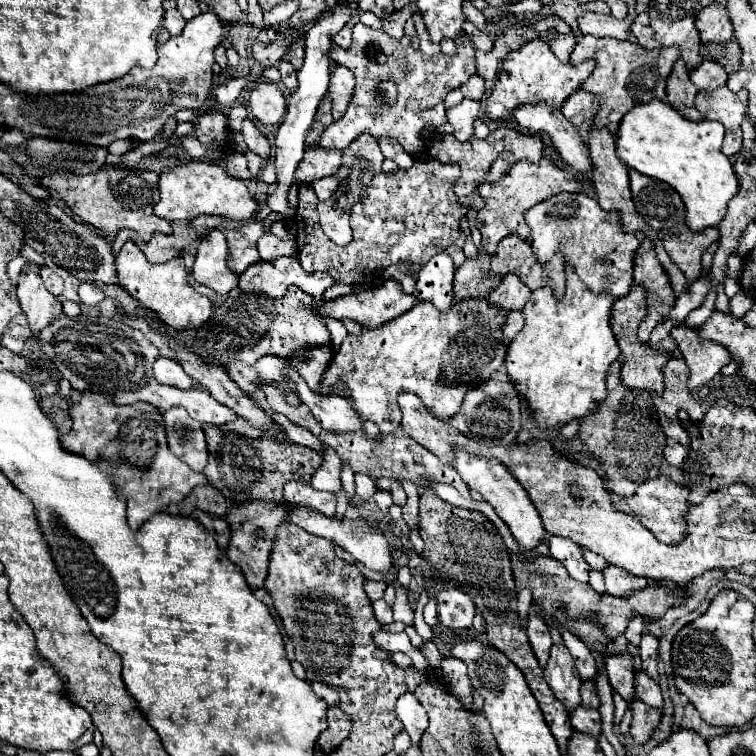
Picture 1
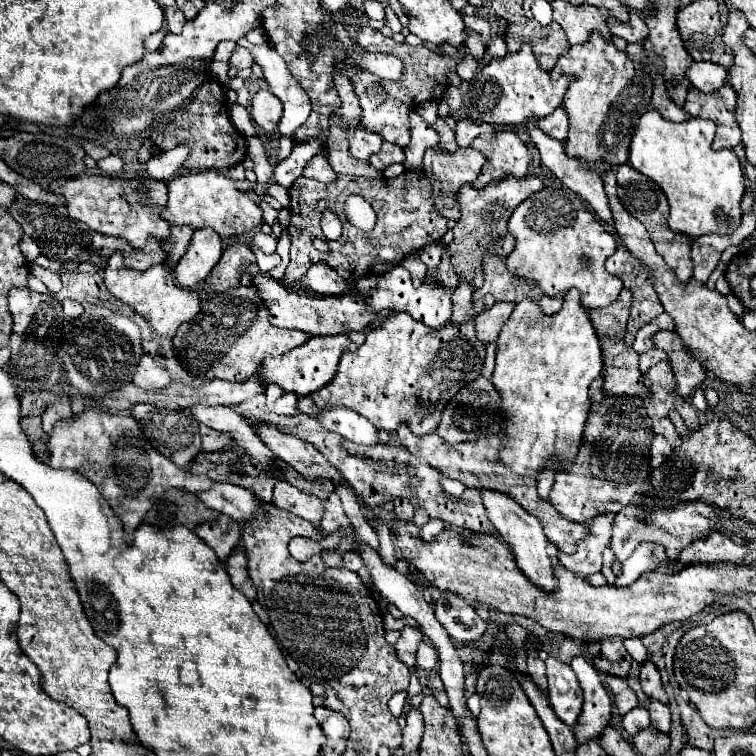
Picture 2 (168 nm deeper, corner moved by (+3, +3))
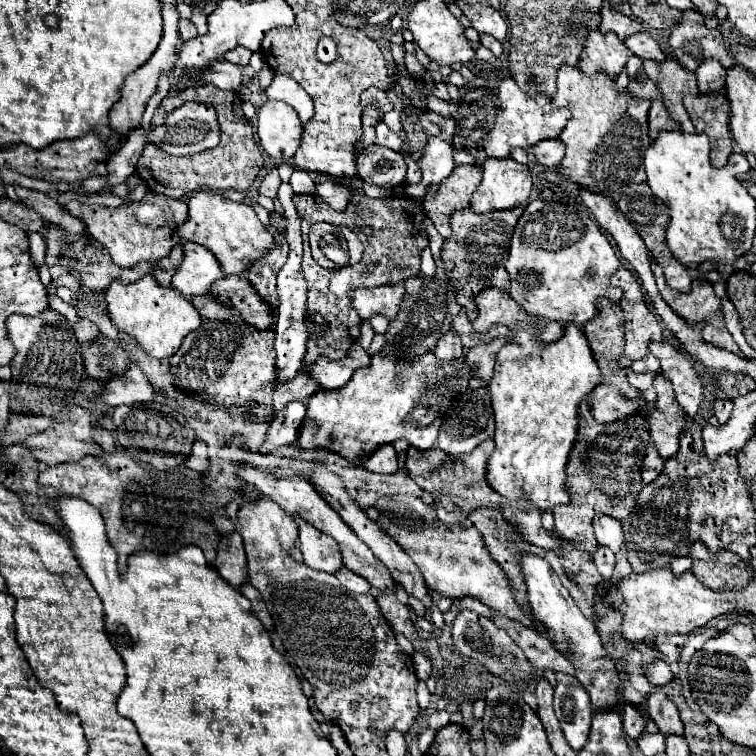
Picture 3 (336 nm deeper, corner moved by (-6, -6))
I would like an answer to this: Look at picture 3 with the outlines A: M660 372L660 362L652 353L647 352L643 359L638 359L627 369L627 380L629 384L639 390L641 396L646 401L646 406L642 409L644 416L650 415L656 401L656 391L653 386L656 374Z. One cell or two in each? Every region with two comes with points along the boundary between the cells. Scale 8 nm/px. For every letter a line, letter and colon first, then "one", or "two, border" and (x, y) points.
A: two, border (629, 369), (634, 372), (652, 371), (655, 374)

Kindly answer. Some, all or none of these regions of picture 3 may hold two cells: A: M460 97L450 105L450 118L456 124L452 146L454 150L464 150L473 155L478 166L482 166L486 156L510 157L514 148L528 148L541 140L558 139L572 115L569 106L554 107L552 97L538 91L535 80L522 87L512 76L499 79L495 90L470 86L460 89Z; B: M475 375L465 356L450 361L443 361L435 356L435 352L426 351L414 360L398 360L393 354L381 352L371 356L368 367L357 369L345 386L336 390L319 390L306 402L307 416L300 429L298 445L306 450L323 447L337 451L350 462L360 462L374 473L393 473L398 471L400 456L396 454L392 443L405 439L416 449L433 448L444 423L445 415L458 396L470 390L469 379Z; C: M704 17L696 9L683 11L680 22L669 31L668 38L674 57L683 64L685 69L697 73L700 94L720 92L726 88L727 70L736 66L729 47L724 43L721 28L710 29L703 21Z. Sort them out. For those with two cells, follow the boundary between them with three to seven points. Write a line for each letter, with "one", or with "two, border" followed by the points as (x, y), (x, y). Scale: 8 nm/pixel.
A: one
B: two, border (391, 444), (385, 443), (377, 446), (358, 460)
C: two, border (727, 69), (715, 58), (707, 58), (695, 71)

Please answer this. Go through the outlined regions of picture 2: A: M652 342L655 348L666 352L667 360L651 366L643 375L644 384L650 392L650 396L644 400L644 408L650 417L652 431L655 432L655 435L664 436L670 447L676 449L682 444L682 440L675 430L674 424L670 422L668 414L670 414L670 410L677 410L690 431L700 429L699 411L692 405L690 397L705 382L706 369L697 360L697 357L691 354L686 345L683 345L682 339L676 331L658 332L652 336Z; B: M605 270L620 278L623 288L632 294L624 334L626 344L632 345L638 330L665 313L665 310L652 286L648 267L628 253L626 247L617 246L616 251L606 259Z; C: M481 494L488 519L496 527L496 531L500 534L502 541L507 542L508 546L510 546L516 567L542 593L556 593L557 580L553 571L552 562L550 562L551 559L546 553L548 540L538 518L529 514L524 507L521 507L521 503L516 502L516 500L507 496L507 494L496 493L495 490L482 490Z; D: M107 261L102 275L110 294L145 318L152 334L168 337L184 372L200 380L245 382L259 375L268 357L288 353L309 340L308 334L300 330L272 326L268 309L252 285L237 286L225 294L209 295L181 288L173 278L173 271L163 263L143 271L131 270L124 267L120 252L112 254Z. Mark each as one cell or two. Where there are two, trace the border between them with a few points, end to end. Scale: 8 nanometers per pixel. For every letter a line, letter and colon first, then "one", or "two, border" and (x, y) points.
A: two, border (667, 358), (673, 374), (675, 390), (682, 397), (689, 399)
B: one
C: one
D: two, border (199, 292), (199, 310), (189, 321), (183, 322), (177, 328), (171, 339)

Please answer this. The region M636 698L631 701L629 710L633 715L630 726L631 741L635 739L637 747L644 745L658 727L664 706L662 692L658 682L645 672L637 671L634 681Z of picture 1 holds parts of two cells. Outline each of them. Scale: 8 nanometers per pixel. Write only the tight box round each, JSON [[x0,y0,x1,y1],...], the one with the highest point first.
[[634,671,664,710],[629,697,662,747]]

